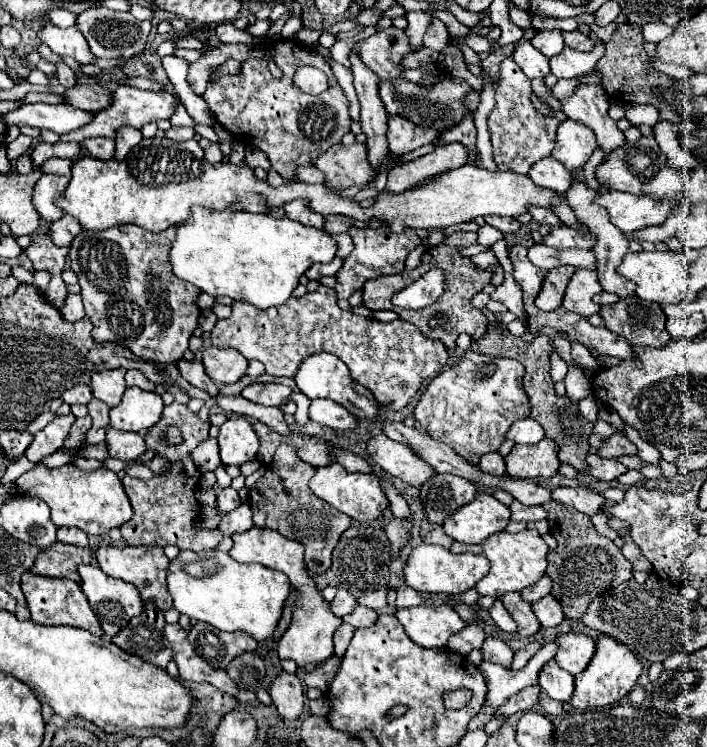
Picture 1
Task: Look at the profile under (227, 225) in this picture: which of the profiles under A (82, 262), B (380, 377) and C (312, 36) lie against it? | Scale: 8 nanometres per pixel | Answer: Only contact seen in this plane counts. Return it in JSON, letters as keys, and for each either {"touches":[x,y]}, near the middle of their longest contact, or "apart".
{"A":{"touches":[171,265]},"B":{"touches":[259,307]},"C":"apart"}

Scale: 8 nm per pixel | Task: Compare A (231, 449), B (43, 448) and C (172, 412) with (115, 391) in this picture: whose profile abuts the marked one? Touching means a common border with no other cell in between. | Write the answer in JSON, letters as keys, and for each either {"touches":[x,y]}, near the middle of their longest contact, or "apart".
{"A":"apart","B":"apart","C":"apart"}

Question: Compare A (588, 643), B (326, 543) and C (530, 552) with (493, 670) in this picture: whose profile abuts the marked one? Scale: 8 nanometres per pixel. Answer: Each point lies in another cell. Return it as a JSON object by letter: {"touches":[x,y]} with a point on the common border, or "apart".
{"A":{"touches":[555,648]},"B":"apart","C":"apart"}

